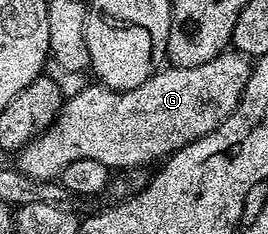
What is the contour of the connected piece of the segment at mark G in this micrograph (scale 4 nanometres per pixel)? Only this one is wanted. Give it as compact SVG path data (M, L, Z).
M226 50L203 66L162 67L135 90L116 92L93 82L90 88L70 95L55 122L16 153L16 167L37 181L57 180L71 162L81 158L95 158L111 170L141 168L152 160L168 158L183 145L211 134L232 114L250 71L246 57Z

